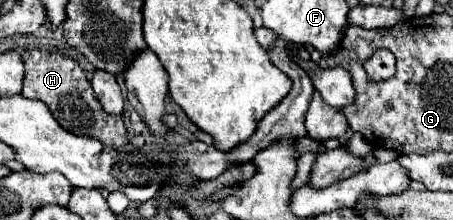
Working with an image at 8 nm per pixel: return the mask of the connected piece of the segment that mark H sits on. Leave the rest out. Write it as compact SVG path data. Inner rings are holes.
M34 49L34 51L24 51L22 61L26 65L22 97L44 101L52 111L52 115L56 117L56 121L66 131L86 135L86 137L98 137L104 145L114 145L114 147L122 147L128 143L122 115L108 115L106 111L102 111L100 101L92 93L90 81L86 79L84 71L74 59L64 57L60 53Z

